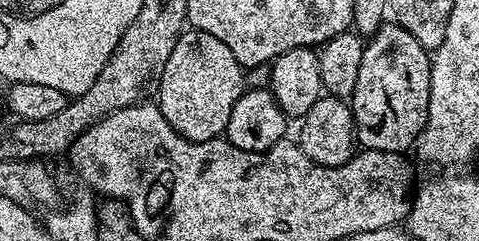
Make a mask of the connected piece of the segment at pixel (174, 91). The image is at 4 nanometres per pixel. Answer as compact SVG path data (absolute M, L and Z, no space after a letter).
M189 28L171 48L171 57L155 86L155 101L177 134L192 142L206 142L224 135L227 120L231 120L231 108L235 108L235 100L247 89L245 74L223 40Z

